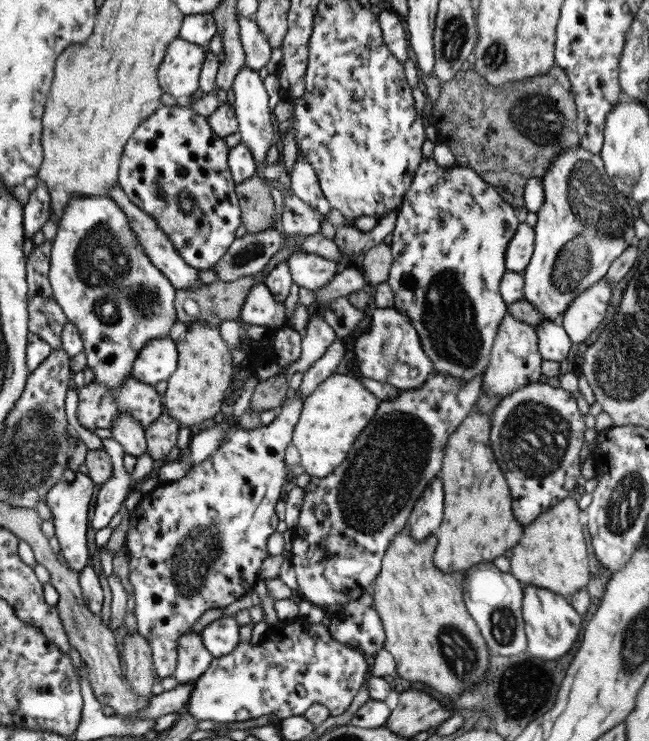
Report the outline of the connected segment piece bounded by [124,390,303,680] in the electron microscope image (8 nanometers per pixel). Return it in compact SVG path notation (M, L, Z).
M296 390L294 394L286 396L282 406L277 411L275 419L269 425L261 425L255 429L228 429L223 436L220 446L214 454L211 454L204 462L197 464L186 473L186 476L175 481L165 482L156 486L148 493L144 493L136 508L130 512L128 522L130 529L126 534L124 546L127 549L130 564L130 583L133 585L135 594L135 607L133 611L137 618L137 632L148 642L150 650L153 652L153 668L156 677L161 680L166 676L172 676L177 667L177 647L180 636L192 630L192 625L210 609L222 609L223 607L236 602L238 598L253 590L259 579L259 571L262 562L270 555L267 549L268 537L272 537L277 532L279 519L274 510L280 496L282 496L282 486L286 482L286 474L289 471L284 462L284 452L293 439L295 424L301 415L303 398Z

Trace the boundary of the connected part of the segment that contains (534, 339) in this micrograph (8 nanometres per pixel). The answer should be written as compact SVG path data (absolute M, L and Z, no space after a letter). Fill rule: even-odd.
M506 313L500 322L491 350L488 366L483 372L483 392L486 395L500 397L501 400L520 387L540 380L543 358L538 350L538 337L534 327L516 320Z

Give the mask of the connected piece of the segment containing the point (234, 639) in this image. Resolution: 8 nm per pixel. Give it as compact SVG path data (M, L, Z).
M224 616L202 630L202 644L213 657L226 656L240 644L239 630L240 624L235 617Z

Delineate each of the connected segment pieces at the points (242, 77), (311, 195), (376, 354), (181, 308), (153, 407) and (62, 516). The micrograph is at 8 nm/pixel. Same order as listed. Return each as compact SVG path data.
M242 66L241 72L236 75L236 80L234 80L231 89L234 91L233 109L238 121L241 142L250 147L254 164L260 168L266 164L266 156L268 156L271 144L279 141L276 122L272 110L268 108L268 94L258 73L248 66Z
M298 153L297 155L294 168L289 173L292 193L315 211L325 215L331 209L331 204L320 188L316 171L308 164L304 154Z
M393 306L376 308L367 315L370 329L362 332L352 346L359 371L366 378L389 384L402 391L418 388L434 372L433 362L423 351L420 335L410 319Z
M254 275L240 277L234 282L216 281L187 290L177 289L175 309L177 318L186 326L192 323L206 323L218 327L223 320L236 319L243 309L244 301L257 280Z
M132 375L116 390L111 390L111 388L106 388L103 384L93 381L89 385L81 386L78 389L78 396L78 420L88 430L109 428L110 422L117 419L122 413L132 415L146 429L164 412L162 397L154 386L140 382Z
M78 471L74 473L72 481L58 481L48 491L46 497L46 505L50 507L50 513L52 513L51 522L55 527L55 536L60 543L61 554L68 568L74 572L80 572L88 565L88 511L94 494L94 485L86 471Z

